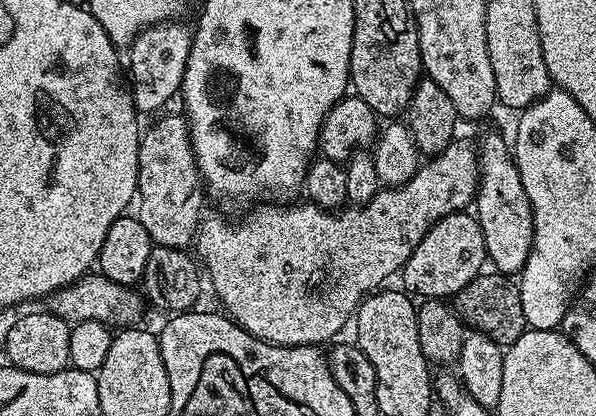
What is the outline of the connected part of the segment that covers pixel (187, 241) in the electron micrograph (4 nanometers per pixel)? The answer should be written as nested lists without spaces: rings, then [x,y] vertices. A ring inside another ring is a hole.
[[[160,115],[160,120],[140,135],[137,215],[152,245],[187,250],[196,243],[205,216],[205,185],[195,161],[195,151],[191,149],[191,129],[187,126],[186,115],[178,115]]]

